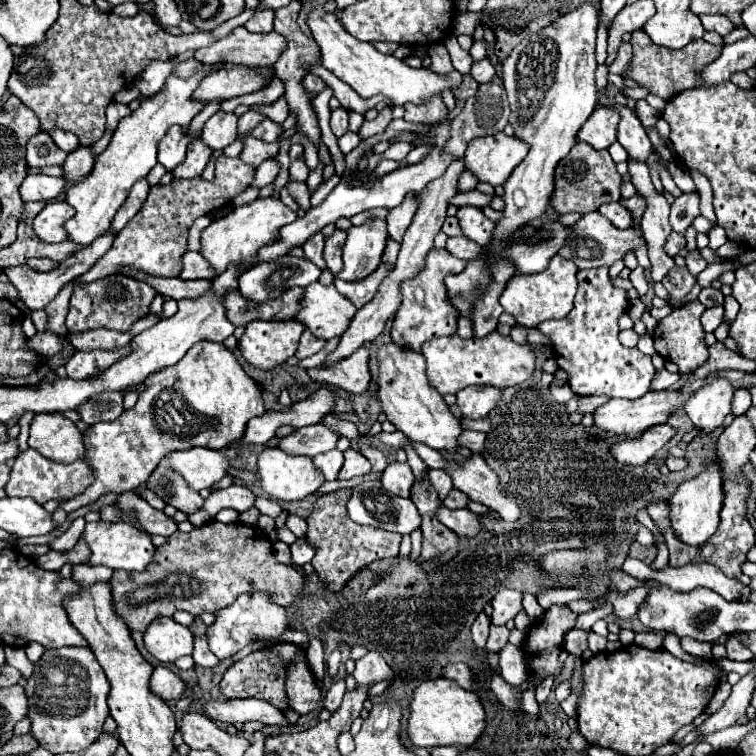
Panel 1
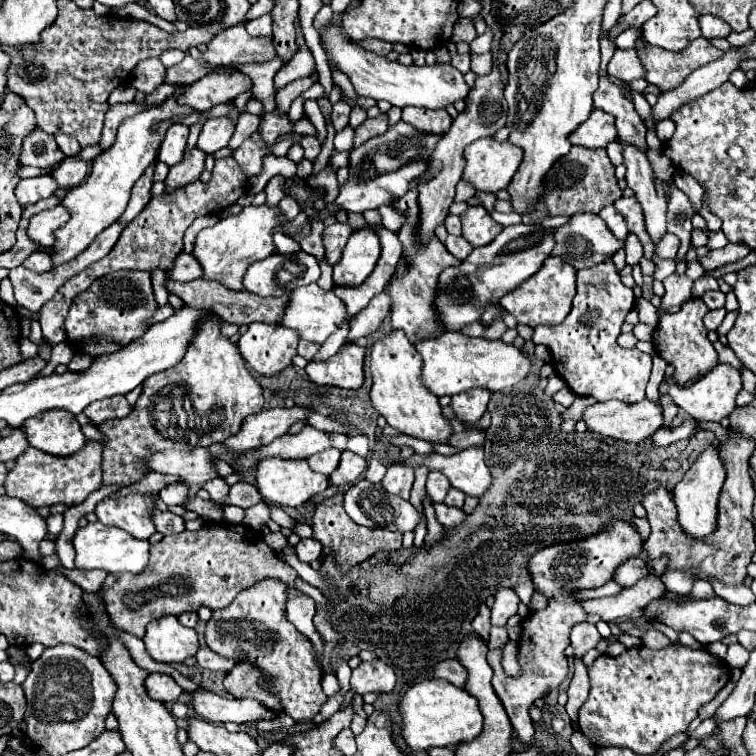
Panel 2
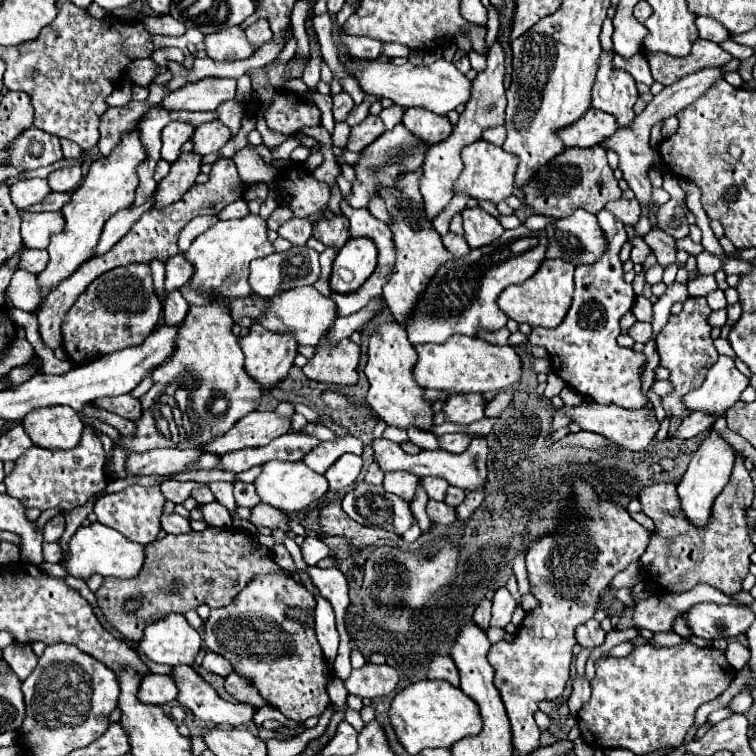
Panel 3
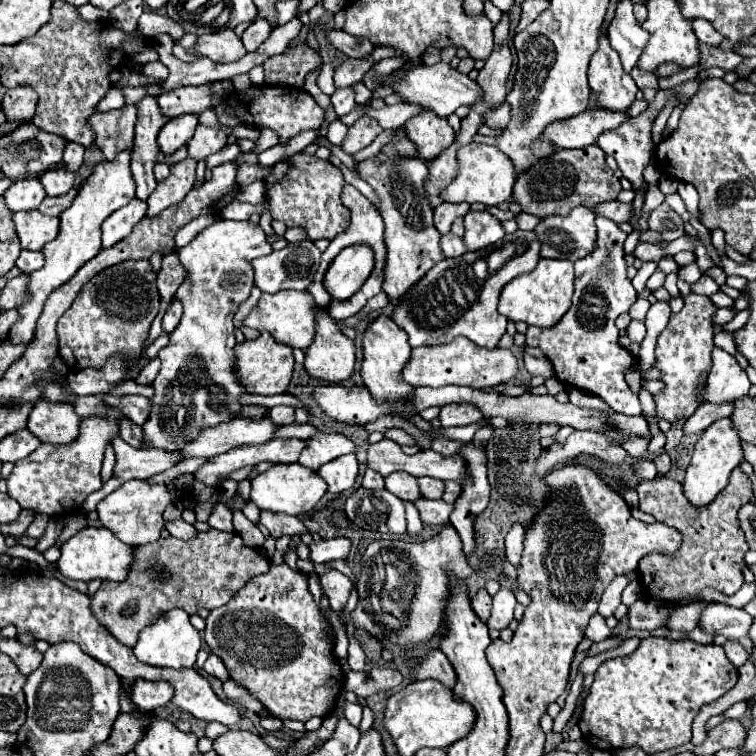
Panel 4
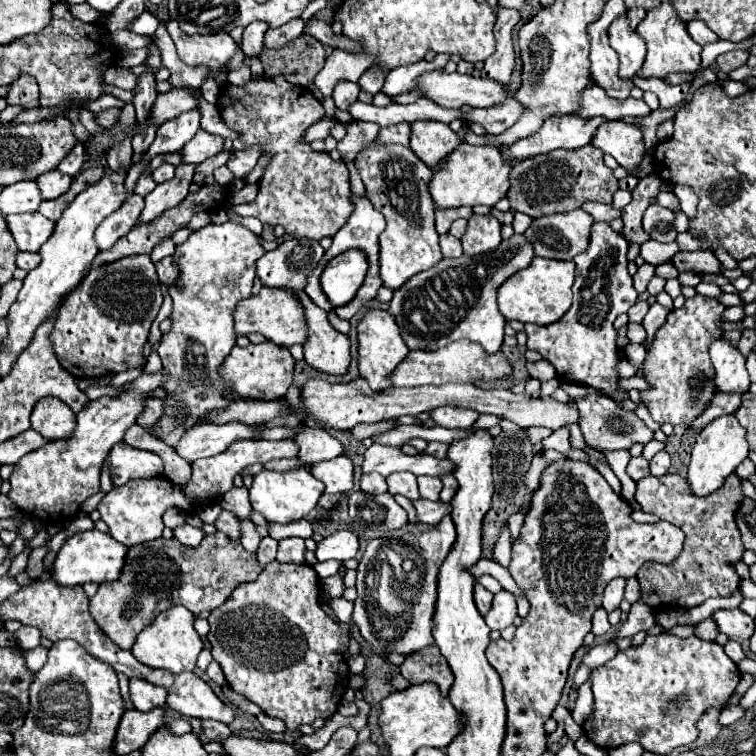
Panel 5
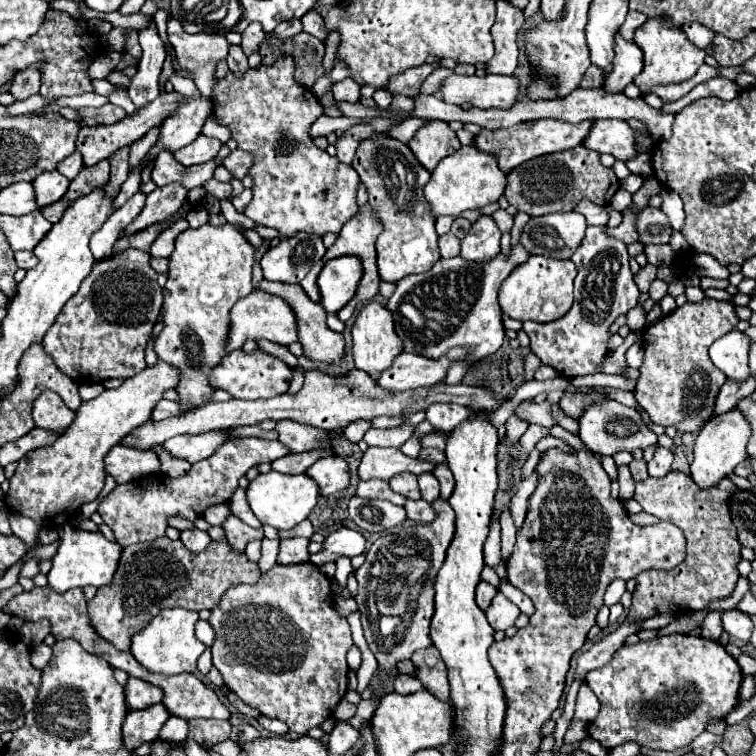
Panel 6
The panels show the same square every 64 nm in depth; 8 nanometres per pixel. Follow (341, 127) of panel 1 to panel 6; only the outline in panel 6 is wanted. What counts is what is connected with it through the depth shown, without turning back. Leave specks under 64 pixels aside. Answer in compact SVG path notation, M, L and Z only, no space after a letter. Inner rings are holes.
M352 78L340 80L332 86L332 94L336 102L358 102L360 100L360 84L356 84Z

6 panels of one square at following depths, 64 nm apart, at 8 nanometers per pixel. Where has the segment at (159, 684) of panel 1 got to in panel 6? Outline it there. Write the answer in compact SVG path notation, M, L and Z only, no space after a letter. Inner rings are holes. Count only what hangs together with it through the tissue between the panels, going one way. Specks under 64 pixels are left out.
M130 678L126 684L126 702L130 708L144 710L152 704L162 702L164 692L158 686L152 686L140 678Z

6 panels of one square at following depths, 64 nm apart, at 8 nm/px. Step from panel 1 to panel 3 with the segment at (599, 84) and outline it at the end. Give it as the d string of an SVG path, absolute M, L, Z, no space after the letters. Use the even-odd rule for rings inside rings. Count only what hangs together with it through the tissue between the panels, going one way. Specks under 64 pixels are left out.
M607 17L603 22L600 33L600 43L603 51L613 52L613 42L612 42L613 32L614 32L614 27L612 19Z

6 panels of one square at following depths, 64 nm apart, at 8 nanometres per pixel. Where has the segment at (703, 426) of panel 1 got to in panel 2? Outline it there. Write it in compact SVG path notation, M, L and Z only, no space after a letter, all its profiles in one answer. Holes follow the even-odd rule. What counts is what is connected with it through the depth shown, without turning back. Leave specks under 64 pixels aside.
M728 364L716 366L690 388L678 388L676 384L660 384L660 394L670 394L676 406L680 406L684 412L688 412L698 422L720 422L722 418L726 418L736 408L734 400L740 390L742 390L740 372Z

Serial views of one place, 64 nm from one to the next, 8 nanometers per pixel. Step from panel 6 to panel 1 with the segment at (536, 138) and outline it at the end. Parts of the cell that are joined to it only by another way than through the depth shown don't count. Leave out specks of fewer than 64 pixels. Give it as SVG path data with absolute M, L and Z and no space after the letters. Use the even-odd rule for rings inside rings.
M596 108L592 116L584 122L584 126L578 132L578 140L584 140L592 144L594 148L608 148L612 142L616 142L620 114L612 108Z

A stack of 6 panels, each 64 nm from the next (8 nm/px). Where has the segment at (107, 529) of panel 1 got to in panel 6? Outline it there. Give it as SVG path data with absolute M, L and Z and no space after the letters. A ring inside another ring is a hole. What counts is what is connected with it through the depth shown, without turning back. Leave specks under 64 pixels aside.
M62 526L60 530L60 548L52 558L52 570L48 572L48 584L56 592L66 592L70 588L84 588L84 586L104 586L112 582L112 576L118 568L122 546L104 538L100 532L84 532L74 530L72 526Z

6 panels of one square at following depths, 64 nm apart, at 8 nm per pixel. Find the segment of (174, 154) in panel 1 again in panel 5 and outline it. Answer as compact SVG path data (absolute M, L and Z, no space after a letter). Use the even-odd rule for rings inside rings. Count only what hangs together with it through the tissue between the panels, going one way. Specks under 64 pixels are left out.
M188 110L180 116L164 122L158 132L152 148L148 150L148 156L144 156L146 162L150 162L156 154L174 153L184 148L188 140L198 132L200 128L200 110Z

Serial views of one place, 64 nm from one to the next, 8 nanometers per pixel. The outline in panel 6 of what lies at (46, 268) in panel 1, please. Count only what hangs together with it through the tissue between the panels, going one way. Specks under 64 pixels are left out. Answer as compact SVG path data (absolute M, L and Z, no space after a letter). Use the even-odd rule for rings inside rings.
M16 252L16 264L18 264L18 268L30 270L38 264L38 258L34 256L34 252Z

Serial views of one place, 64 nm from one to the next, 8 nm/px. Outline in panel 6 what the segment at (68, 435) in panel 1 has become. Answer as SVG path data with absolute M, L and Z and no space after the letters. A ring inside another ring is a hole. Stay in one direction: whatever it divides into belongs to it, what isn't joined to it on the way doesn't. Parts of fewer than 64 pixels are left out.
M48 390L36 398L32 418L36 428L62 434L72 424L74 412L64 404L64 400L56 392Z

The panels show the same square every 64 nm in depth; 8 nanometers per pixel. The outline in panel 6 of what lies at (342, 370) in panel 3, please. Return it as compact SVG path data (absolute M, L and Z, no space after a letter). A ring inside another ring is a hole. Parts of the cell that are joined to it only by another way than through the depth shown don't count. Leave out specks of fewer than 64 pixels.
M262 280L260 288L264 292L270 292L270 294L276 294L276 296L282 296L282 298L288 298L290 306L294 308L296 312L296 318L298 318L298 332L300 332L300 344L304 346L304 356L310 358L310 360L316 360L316 362L326 362L326 364L340 364L342 358L344 358L344 338L342 334L338 332L332 332L326 324L326 312L320 304L312 302L306 292L302 290L302 286L298 284L268 284L268 280Z

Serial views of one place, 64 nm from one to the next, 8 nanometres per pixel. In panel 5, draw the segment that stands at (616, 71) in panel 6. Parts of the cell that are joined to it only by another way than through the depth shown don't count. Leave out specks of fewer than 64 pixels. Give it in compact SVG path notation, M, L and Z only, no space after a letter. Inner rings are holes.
M626 14L618 16L612 22L608 34L610 34L610 46L620 56L620 78L632 78L640 70L646 56L644 38L630 28L630 20Z

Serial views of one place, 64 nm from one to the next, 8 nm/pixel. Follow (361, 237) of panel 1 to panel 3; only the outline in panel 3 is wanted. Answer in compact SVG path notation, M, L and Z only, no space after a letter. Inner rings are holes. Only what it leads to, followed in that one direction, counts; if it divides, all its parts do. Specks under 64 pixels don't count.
M352 238L334 260L330 286L334 292L354 292L376 268L376 244L370 238Z

